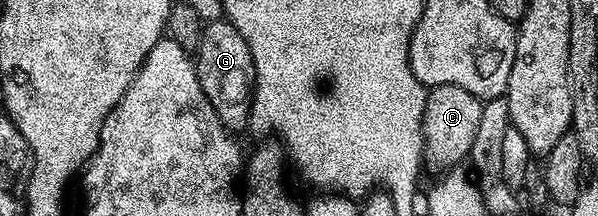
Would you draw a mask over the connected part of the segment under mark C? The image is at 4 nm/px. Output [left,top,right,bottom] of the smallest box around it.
[423,85,483,172]

